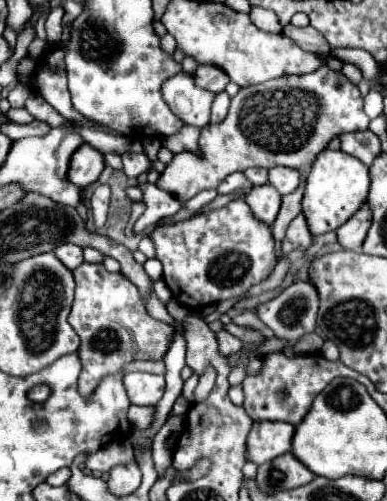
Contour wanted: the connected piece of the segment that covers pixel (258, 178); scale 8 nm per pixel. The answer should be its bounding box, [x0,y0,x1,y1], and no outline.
[244,169,268,185]

